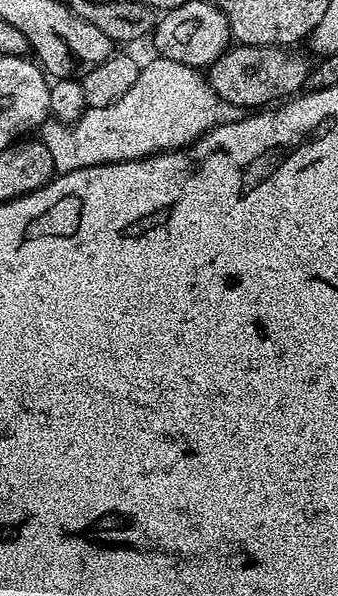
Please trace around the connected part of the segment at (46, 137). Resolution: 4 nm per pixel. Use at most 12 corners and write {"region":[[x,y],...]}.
{"region":[[156,57],[126,97],[49,121],[57,172],[180,150],[242,117]]}

